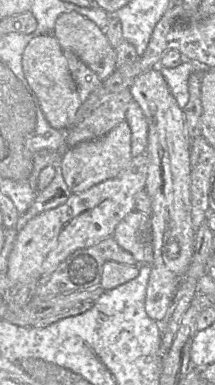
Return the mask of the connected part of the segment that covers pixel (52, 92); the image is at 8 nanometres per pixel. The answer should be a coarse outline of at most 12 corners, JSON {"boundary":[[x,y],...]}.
{"boundary":[[33,37],[22,69],[50,126],[66,130],[82,102],[63,48]]}

